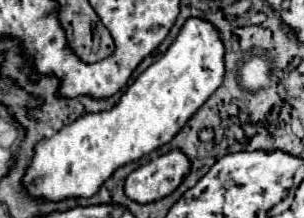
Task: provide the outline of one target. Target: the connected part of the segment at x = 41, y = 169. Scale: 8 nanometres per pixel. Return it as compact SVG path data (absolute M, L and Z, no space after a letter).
M187 19L167 53L127 87L117 105L109 111L79 117L35 147L33 163L23 179L27 191L47 201L91 197L121 165L137 161L169 143L221 85L225 73L223 53L221 37L213 25L201 19Z

